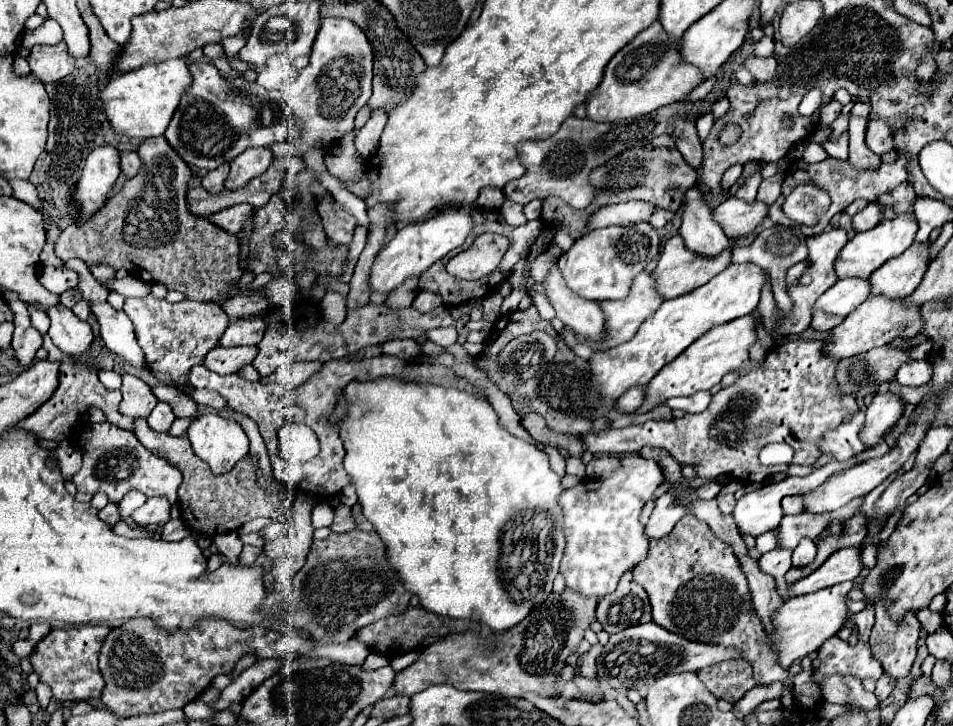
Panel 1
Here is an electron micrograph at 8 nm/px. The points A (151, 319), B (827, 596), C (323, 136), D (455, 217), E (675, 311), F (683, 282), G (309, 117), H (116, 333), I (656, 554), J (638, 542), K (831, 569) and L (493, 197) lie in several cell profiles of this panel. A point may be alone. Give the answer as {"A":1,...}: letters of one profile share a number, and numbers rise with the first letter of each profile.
{"A":1,"B":2,"C":3,"D":4,"E":5,"F":6,"G":3,"H":7,"I":8,"J":9,"K":10,"L":11}

